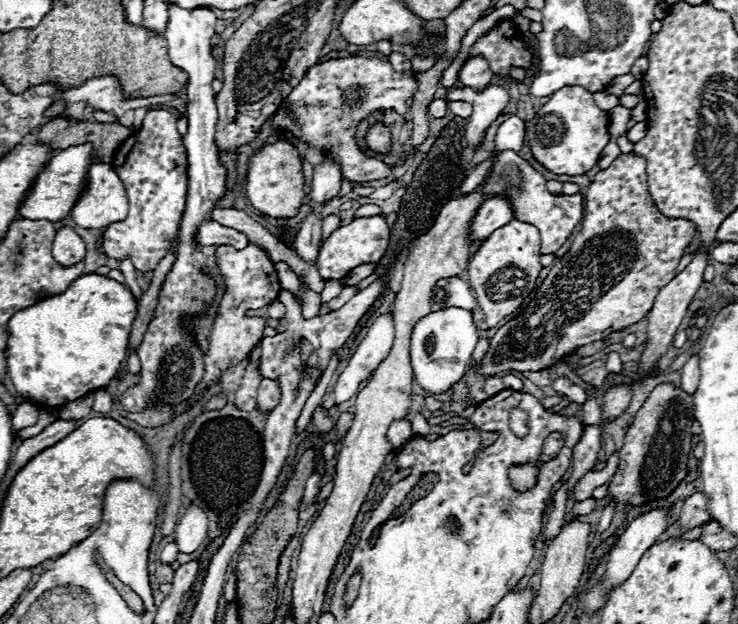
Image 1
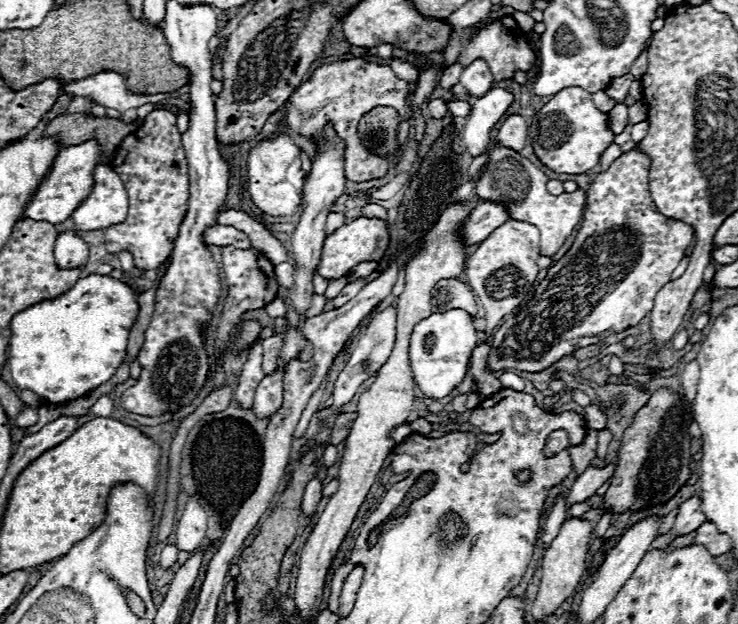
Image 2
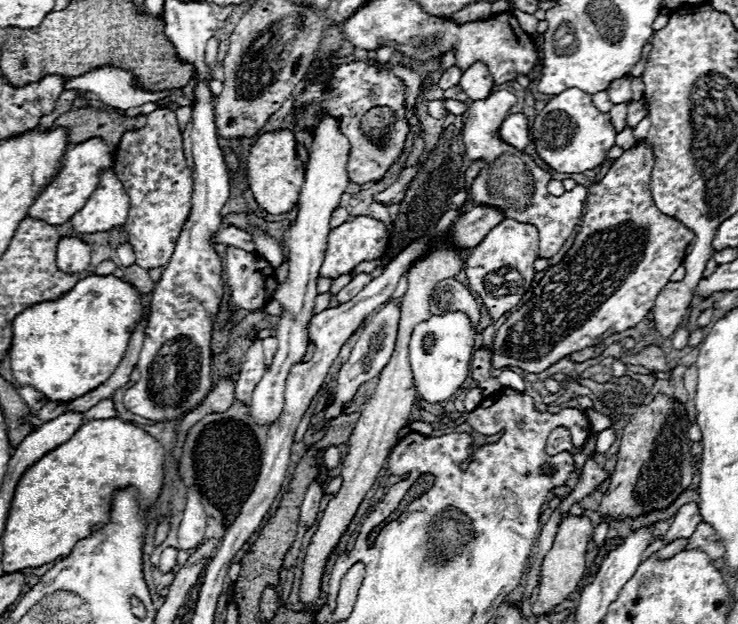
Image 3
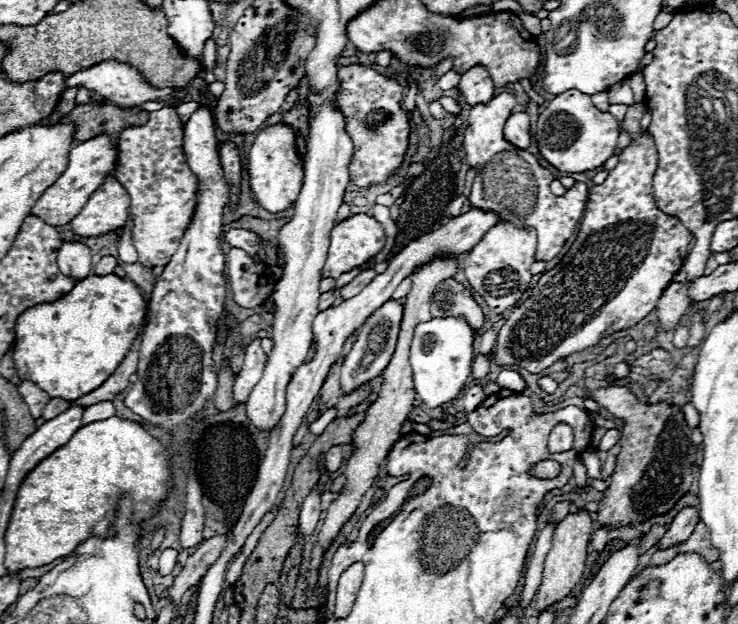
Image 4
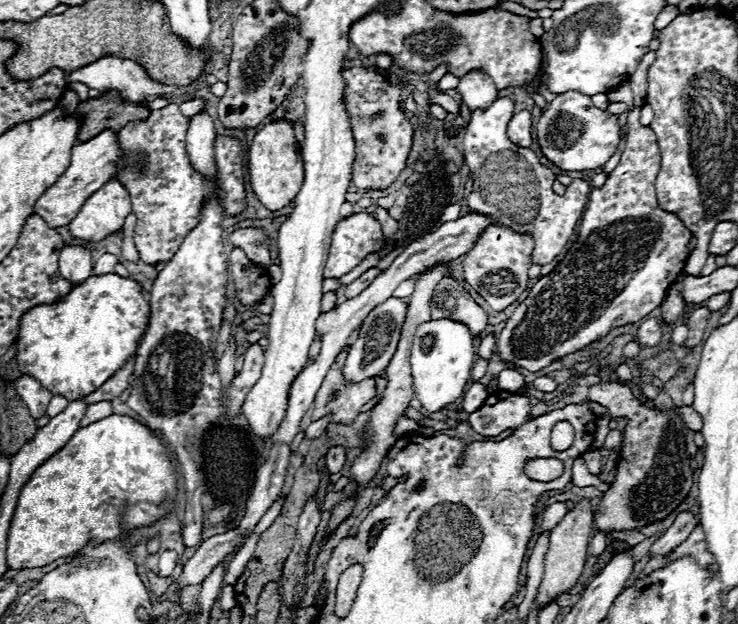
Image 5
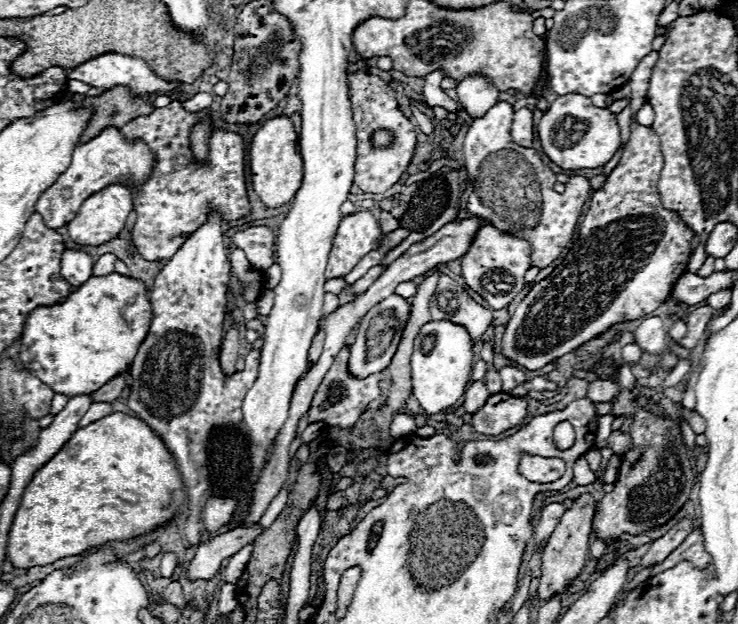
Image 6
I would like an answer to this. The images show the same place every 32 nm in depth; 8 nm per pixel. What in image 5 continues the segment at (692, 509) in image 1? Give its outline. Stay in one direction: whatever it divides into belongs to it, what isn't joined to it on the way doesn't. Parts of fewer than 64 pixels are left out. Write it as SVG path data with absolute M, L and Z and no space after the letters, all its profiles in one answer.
M682 512L676 518L676 522L668 528L668 532L652 544L652 548L648 552L648 558L652 558L652 556L664 556L670 550L674 550L678 544L682 544L690 536L690 532L694 530L696 524L698 524L696 516L692 516L690 512Z

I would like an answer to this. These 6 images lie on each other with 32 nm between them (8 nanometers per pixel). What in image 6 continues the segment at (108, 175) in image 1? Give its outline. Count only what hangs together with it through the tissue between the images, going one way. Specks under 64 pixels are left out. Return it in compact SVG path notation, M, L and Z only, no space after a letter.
M112 184L108 188L104 188L102 192L86 198L80 206L80 210L76 212L76 216L66 224L70 238L80 244L80 246L100 246L112 238L116 238L124 226L126 226L126 216L132 210L132 194L118 184Z

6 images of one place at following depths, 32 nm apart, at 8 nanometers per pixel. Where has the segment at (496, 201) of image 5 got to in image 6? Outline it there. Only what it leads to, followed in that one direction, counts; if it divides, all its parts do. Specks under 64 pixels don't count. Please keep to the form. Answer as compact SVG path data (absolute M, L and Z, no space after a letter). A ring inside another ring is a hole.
M500 102L494 104L484 118L474 120L472 126L468 128L468 134L464 138L464 166L468 170L468 178L472 184L472 192L468 196L466 202L466 210L472 216L478 216L482 220L486 220L488 224L496 226L498 230L510 232L518 238L524 238L530 242L532 246L532 254L530 254L530 264L536 268L546 268L552 260L556 260L560 256L560 252L564 250L564 246L570 242L578 218L582 214L582 208L588 200L590 194L590 182L584 176L570 177L568 183L565 184L565 190L562 194L558 194L554 190L554 172L542 162L540 154L534 148L522 148L520 144L516 144L510 136L510 126L514 120L514 108L508 102ZM490 154L506 154L506 156L498 156L498 160L486 160Z

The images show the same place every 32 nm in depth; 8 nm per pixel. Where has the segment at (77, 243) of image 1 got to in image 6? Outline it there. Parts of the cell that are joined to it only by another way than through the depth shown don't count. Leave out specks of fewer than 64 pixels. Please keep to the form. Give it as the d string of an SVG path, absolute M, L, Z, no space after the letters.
M64 250L62 262L60 262L60 272L72 288L78 288L88 278L92 278L92 266L94 266L94 262L92 262L90 254L80 252L80 250Z

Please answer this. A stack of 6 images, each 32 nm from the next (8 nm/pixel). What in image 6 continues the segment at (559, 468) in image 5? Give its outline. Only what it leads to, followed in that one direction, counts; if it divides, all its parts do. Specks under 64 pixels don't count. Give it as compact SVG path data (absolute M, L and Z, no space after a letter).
M524 454L518 464L518 472L530 480L530 482L554 482L558 480L566 470L564 462L548 462L548 458L534 456L534 454Z

